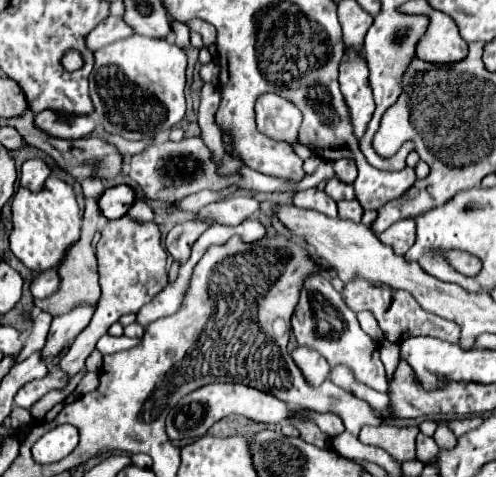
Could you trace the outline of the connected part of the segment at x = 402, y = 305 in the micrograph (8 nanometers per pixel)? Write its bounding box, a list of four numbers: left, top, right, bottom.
[342,279,460,343]

